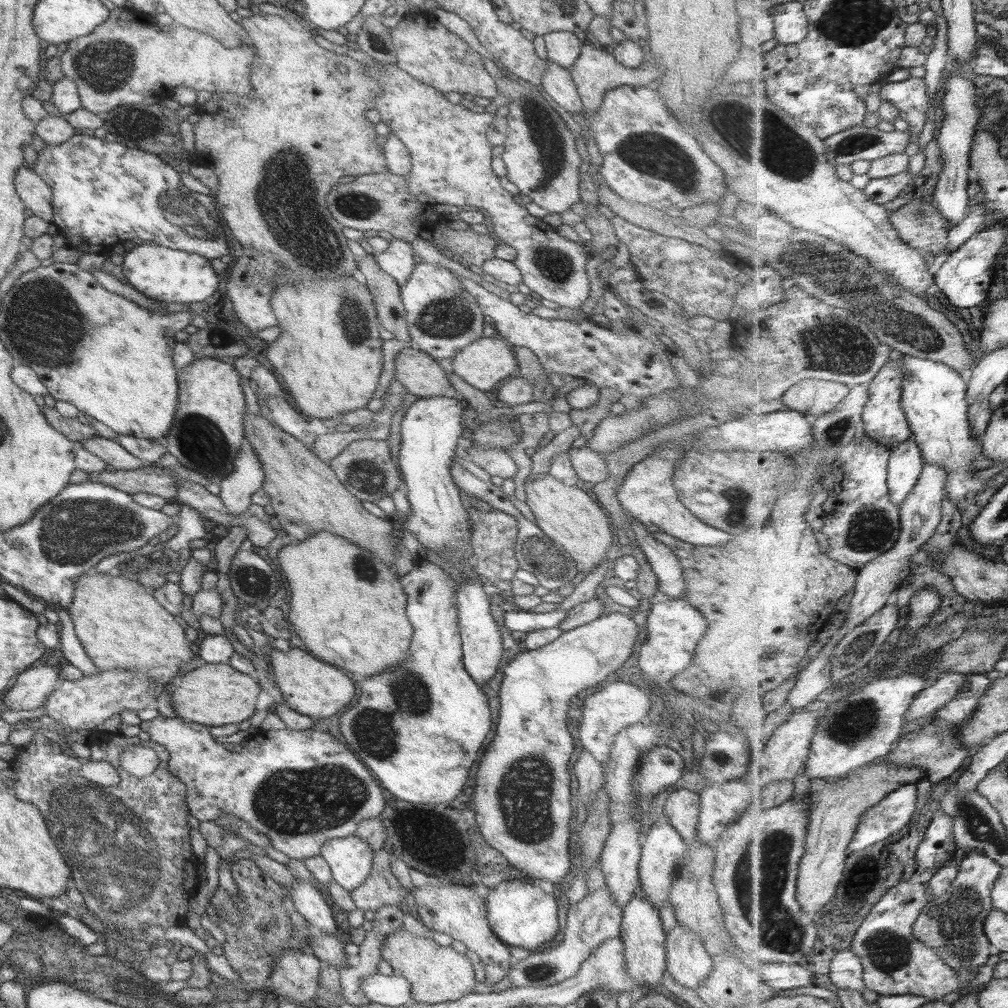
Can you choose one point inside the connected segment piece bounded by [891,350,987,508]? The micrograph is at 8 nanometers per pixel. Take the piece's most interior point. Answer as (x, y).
(935, 397)

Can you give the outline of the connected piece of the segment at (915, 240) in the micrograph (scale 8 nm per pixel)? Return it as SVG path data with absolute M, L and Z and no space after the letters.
M933 195L911 199L893 211L890 214L890 220L898 230L900 237L914 249L921 249L933 257L943 256L945 252L948 252L948 234L952 228L952 222L937 208Z

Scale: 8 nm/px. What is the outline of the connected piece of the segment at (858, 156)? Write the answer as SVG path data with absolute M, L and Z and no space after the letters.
M858 124L826 140L828 159L836 166L851 164L856 160L870 160L890 154L901 154L911 142L909 131L884 132L877 127Z

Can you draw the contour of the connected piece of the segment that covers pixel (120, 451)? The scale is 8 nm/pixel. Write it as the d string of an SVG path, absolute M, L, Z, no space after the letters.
M92 436L83 442L77 442L77 448L79 447L94 454L97 458L100 458L105 465L114 468L115 471L131 471L143 467L143 464L139 462L140 460L138 458L129 454L116 442L103 437Z

